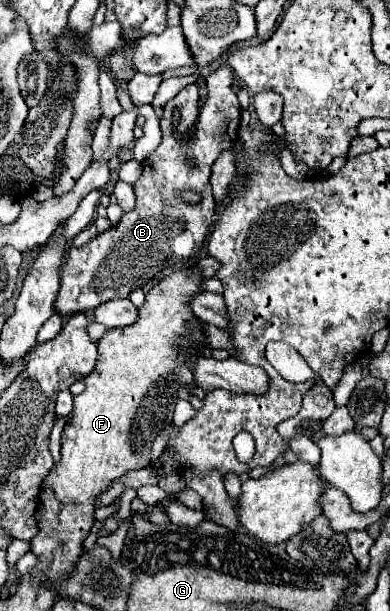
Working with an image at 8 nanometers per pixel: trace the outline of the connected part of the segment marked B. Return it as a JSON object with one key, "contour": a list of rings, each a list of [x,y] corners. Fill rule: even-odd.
{"contour":[[[219,67],[217,71],[213,71],[209,75],[209,95],[207,101],[201,105],[199,109],[199,117],[195,123],[195,131],[187,137],[181,139],[177,133],[177,111],[171,109],[173,101],[169,101],[165,105],[165,113],[161,117],[161,131],[163,131],[163,141],[161,145],[141,163],[143,165],[143,175],[141,179],[135,183],[135,195],[137,195],[137,205],[133,211],[123,213],[121,221],[117,225],[113,225],[109,231],[99,233],[97,237],[93,237],[89,243],[85,243],[83,247],[69,247],[67,249],[67,257],[65,263],[61,265],[61,289],[59,295],[55,299],[55,309],[61,315],[73,315],[79,311],[89,311],[99,307],[101,303],[109,301],[109,299],[123,299],[129,297],[129,293],[137,287],[143,287],[145,283],[149,283],[157,273],[161,273],[165,267],[171,267],[175,263],[181,263],[189,257],[193,257],[207,239],[209,227],[213,223],[213,215],[215,215],[215,199],[211,195],[211,185],[209,185],[209,177],[211,177],[211,167],[215,163],[215,159],[233,147],[233,143],[239,139],[239,119],[241,119],[241,105],[237,101],[237,95],[231,89],[233,83],[233,71],[231,67]],[[179,189],[193,189],[199,191],[203,195],[203,201],[195,207],[185,205],[183,201],[179,201],[175,197],[175,191]]]}

